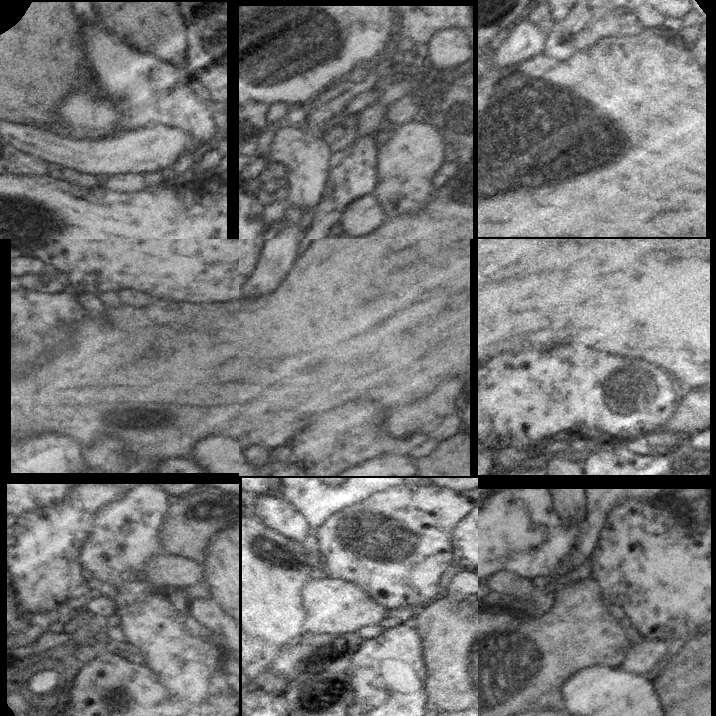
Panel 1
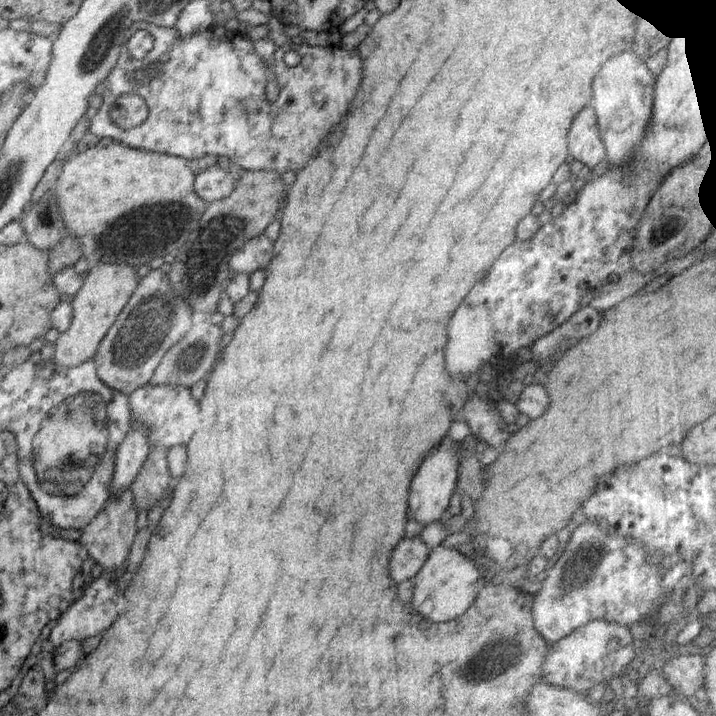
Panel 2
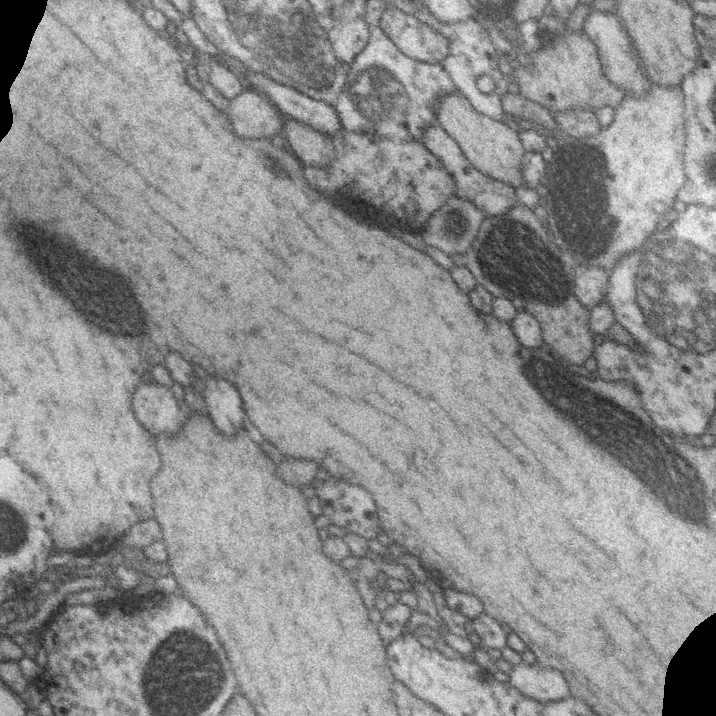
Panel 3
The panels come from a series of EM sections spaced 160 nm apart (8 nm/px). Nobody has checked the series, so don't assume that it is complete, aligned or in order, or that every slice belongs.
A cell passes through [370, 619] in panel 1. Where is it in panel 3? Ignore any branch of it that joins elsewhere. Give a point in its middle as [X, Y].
[494, 149]

